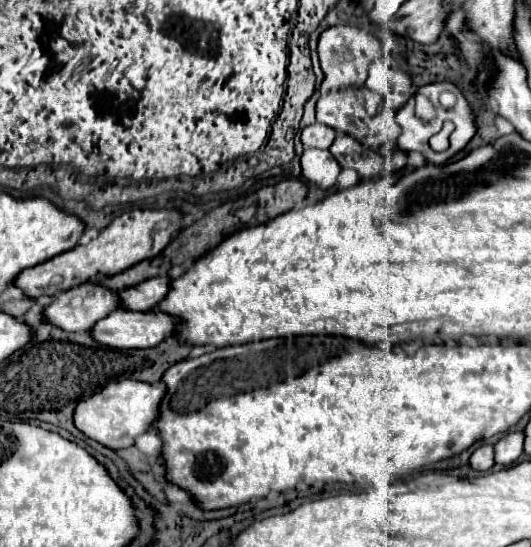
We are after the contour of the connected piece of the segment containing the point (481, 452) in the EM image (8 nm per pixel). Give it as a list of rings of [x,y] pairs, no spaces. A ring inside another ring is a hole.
[[[492,445],[478,447],[470,457],[470,467],[476,471],[488,471],[494,465],[494,449]]]

